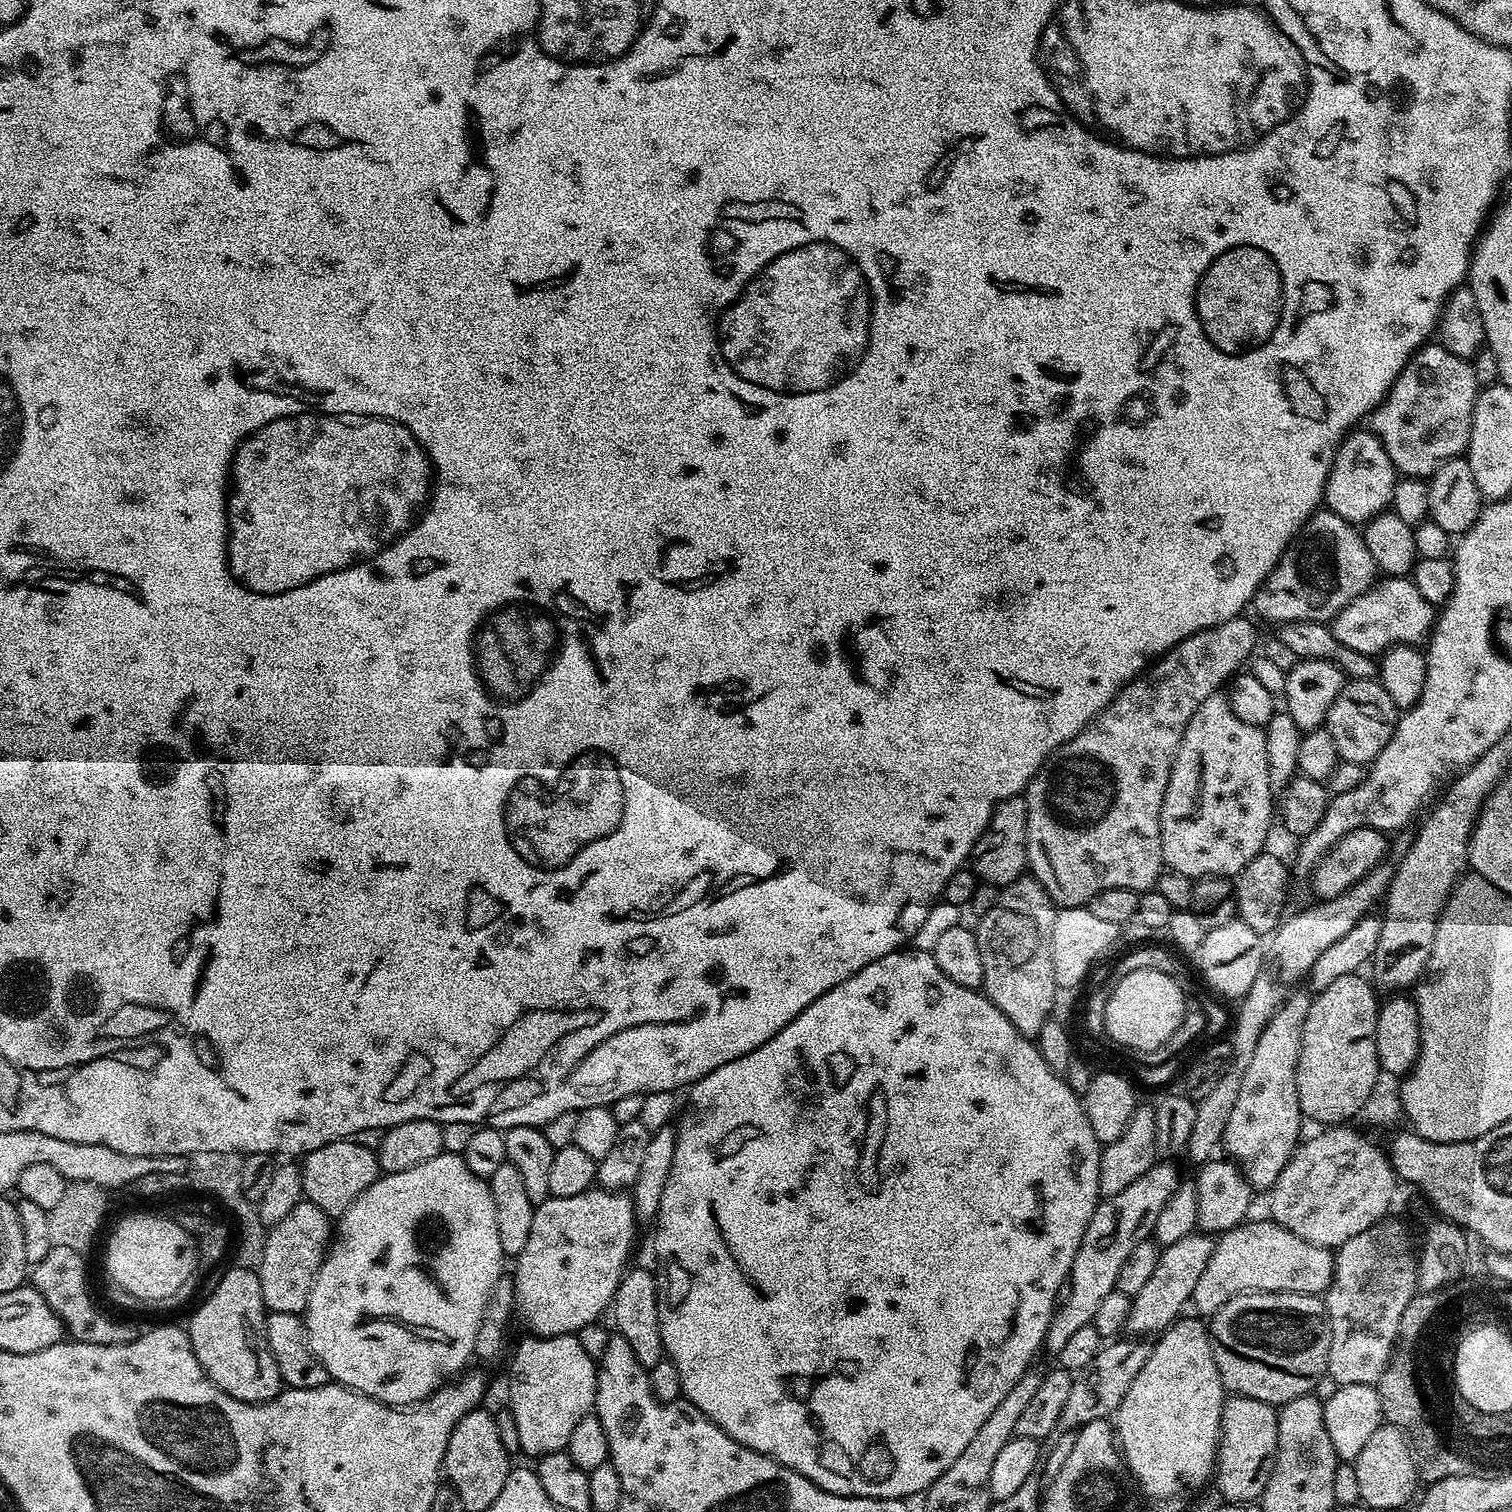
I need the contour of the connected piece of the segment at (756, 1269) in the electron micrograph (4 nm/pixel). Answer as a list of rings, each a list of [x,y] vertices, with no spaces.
[[[901,950],[891,952],[870,966],[862,966],[858,974],[846,978],[834,990],[826,990],[798,1018],[794,1018],[774,1038],[770,1038],[762,1046],[758,1046],[750,1054],[742,1058],[734,1058],[734,1062],[726,1062],[726,1066],[718,1066],[706,1078],[691,1085],[688,1096],[688,1113],[681,1115],[676,1128],[676,1145],[674,1146],[674,1164],[670,1166],[670,1178],[666,1178],[666,1190],[662,1190],[662,1202],[658,1206],[658,1214],[654,1221],[656,1227],[656,1297],[658,1298],[658,1326],[662,1334],[665,1357],[674,1362],[674,1370],[678,1370],[680,1390],[683,1399],[689,1400],[714,1426],[718,1426],[734,1442],[743,1448],[771,1456],[782,1466],[802,1474],[802,1478],[810,1478],[814,1486],[839,1496],[875,1496],[878,1500],[904,1500],[908,1496],[919,1497],[927,1492],[929,1486],[946,1470],[950,1470],[954,1458],[970,1446],[974,1434],[986,1423],[986,1418],[994,1414],[998,1402],[1014,1390],[1014,1386],[1022,1378],[1024,1372],[1033,1367],[1032,1359],[1036,1351],[1043,1349],[1044,1336],[1051,1324],[1052,1315],[1058,1308],[1055,1294],[1058,1286],[1069,1279],[1069,1272],[1078,1246],[1082,1246],[1082,1234],[1086,1234],[1086,1226],[1090,1226],[1090,1218],[1102,1197],[1098,1186],[1098,1166],[1102,1145],[1100,1139],[1090,1130],[1090,1122],[1084,1113],[1081,1097],[1070,1090],[1067,1079],[1063,1075],[1050,1070],[1029,1037],[1023,1036],[1016,1027],[990,1002],[988,997],[975,988],[958,986],[958,982],[950,982],[942,970],[934,962],[931,951],[908,952]]]

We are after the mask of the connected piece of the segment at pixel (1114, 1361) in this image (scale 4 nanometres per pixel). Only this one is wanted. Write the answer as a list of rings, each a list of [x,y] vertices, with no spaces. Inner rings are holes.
[[[1116,1338],[1105,1343],[1094,1358],[1094,1362],[1082,1366],[1082,1370],[1073,1375],[1066,1406],[1062,1406],[1059,1423],[1061,1429],[1076,1430],[1082,1422],[1115,1417],[1116,1411],[1122,1406],[1122,1398],[1126,1398],[1126,1390],[1130,1390],[1130,1382],[1138,1378],[1138,1370],[1146,1366],[1146,1358],[1150,1358],[1152,1353],[1152,1344],[1147,1339],[1124,1339]]]

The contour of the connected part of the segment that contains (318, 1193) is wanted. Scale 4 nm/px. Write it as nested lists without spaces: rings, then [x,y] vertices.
[[[351,1138],[335,1140],[326,1146],[318,1146],[318,1150],[309,1152],[300,1164],[302,1170],[302,1186],[304,1199],[309,1200],[318,1210],[322,1210],[329,1218],[339,1218],[350,1210],[354,1198],[362,1194],[379,1180],[382,1173],[375,1151],[360,1146]]]

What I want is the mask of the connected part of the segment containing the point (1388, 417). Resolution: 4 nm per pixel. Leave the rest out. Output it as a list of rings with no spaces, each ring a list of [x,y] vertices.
[[[1428,342],[1409,358],[1390,386],[1384,401],[1373,410],[1370,428],[1382,442],[1386,454],[1390,454],[1390,462],[1394,462],[1401,477],[1430,478],[1436,473],[1438,466],[1467,453],[1477,395],[1478,385],[1471,363],[1450,354],[1450,350],[1446,350],[1439,342]]]

